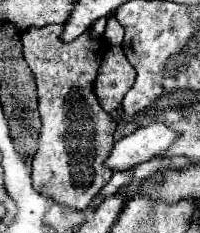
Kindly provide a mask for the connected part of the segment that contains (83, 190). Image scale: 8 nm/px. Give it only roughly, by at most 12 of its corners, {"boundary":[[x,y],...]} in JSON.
{"boundary":[[63,24],[21,34],[43,130],[33,188],[85,210],[109,182],[107,52]]}

